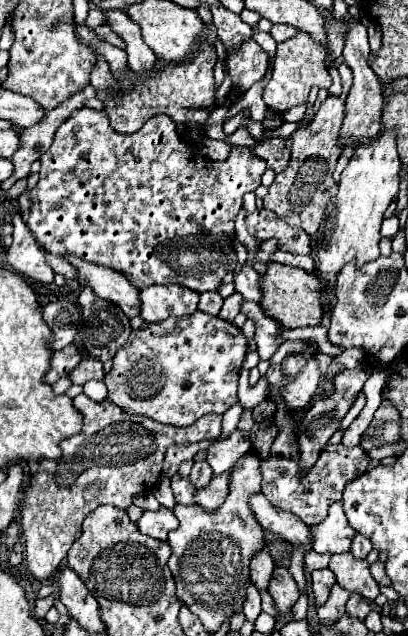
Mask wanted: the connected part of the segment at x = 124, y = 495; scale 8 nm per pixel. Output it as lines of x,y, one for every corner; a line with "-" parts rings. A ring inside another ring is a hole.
79,394
73,404
85,414
83,430
61,444
61,460
41,460
21,502
21,530
25,536
25,558
31,574
39,580
53,578
55,568
67,556
81,524
89,512
101,504
127,508
135,496
149,494
157,486
157,476
165,452
173,444
193,444
215,440
221,434
221,416
203,416
193,426
177,428
155,422
147,416
127,414
111,400
93,402

